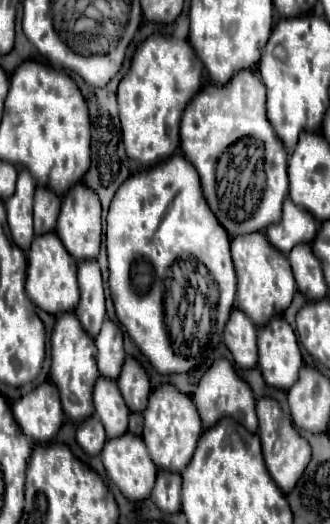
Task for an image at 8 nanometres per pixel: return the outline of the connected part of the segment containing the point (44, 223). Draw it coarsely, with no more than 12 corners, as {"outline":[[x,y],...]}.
{"outline":[[36,188],[34,234],[54,232],[62,198]]}

